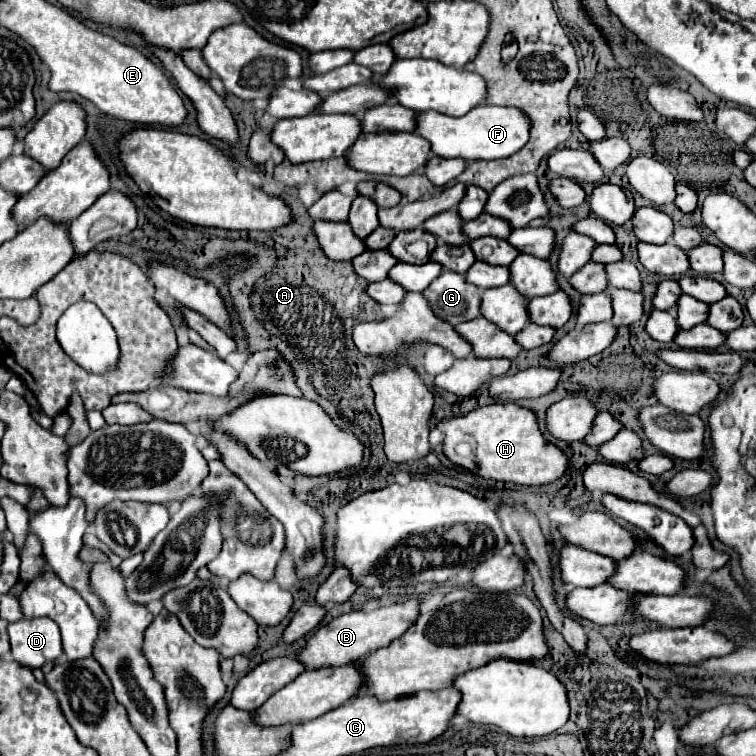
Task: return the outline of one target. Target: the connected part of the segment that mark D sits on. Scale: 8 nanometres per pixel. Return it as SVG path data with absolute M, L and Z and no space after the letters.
M47 617L21 619L9 625L11 653L25 667L43 667L61 655L59 627Z

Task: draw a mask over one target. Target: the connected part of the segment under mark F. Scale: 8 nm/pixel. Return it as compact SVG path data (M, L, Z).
M479 105L471 109L463 117L451 117L451 115L441 115L441 113L419 113L417 115L417 129L421 137L425 137L431 143L431 149L439 157L463 157L465 161L473 159L503 159L511 157L523 145L529 141L529 131L531 131L531 119L521 113L521 109L515 107L495 107L495 105Z

